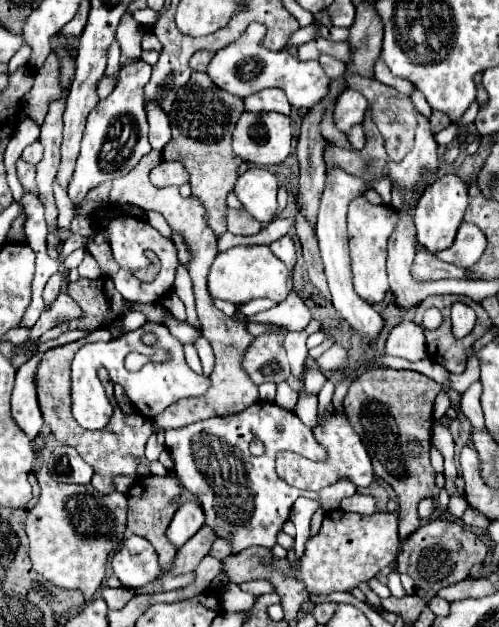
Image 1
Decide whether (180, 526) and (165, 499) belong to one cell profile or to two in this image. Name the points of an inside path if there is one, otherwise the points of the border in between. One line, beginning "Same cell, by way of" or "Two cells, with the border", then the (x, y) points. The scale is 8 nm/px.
Two cells, with the border (177, 551), (167, 539), (166, 532), (176, 510), (179, 508), (180, 501)

